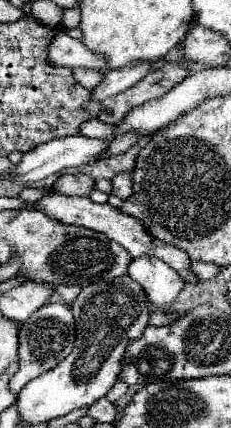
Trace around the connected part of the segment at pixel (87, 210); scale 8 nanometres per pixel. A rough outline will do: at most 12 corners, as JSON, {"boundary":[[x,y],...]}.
{"boundary":[[50,192],[34,208],[106,234],[132,258],[156,256],[196,282],[184,250],[158,242],[140,220],[88,196]]}

